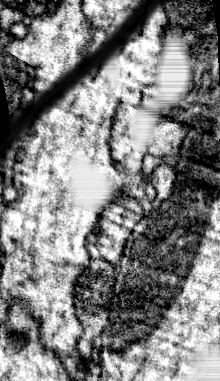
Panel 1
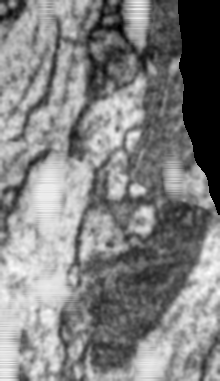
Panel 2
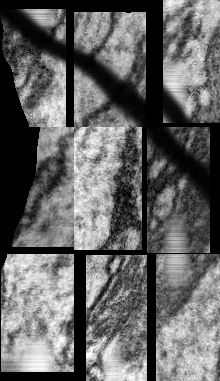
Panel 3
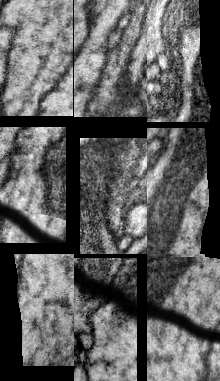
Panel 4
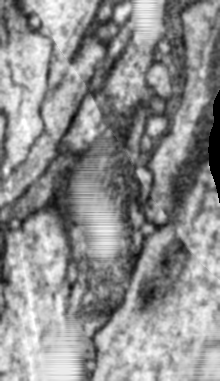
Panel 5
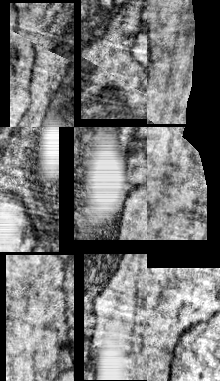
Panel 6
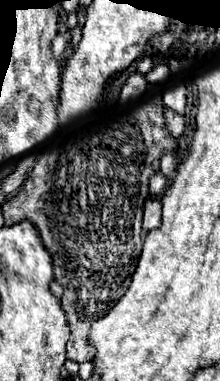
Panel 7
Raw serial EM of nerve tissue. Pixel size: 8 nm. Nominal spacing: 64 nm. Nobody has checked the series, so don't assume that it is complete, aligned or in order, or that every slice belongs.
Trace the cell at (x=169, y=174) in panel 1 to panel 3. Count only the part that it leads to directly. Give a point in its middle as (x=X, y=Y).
(x=163, y=204)

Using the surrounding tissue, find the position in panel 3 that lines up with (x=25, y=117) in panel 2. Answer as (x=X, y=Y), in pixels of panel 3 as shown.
(x=88, y=124)

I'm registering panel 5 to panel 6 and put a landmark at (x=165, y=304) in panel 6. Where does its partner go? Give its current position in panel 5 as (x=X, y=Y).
(x=182, y=324)

